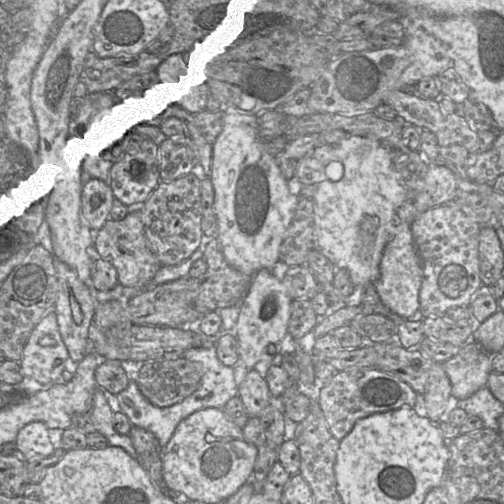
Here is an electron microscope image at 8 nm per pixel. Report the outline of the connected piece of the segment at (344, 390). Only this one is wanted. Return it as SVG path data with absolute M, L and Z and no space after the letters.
M351 368L338 371L319 391L319 405L330 433L341 440L364 417L399 408L413 408L417 393L404 381L378 368Z

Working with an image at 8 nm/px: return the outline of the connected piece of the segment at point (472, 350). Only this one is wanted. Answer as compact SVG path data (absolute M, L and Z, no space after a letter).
M474 340L441 365L450 380L451 395L458 400L466 399L487 386L490 354Z

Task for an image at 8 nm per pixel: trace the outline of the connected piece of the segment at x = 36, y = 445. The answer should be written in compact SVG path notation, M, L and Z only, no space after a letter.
M40 421L24 425L15 439L16 449L24 461L41 460L55 451L48 435L48 427Z

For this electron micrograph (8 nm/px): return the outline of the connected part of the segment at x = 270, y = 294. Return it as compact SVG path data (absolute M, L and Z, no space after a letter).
M261 269L254 274L234 327L238 356L247 369L254 368L257 363L270 365L273 356L280 352L283 340L288 334L291 301L285 285L271 271Z

